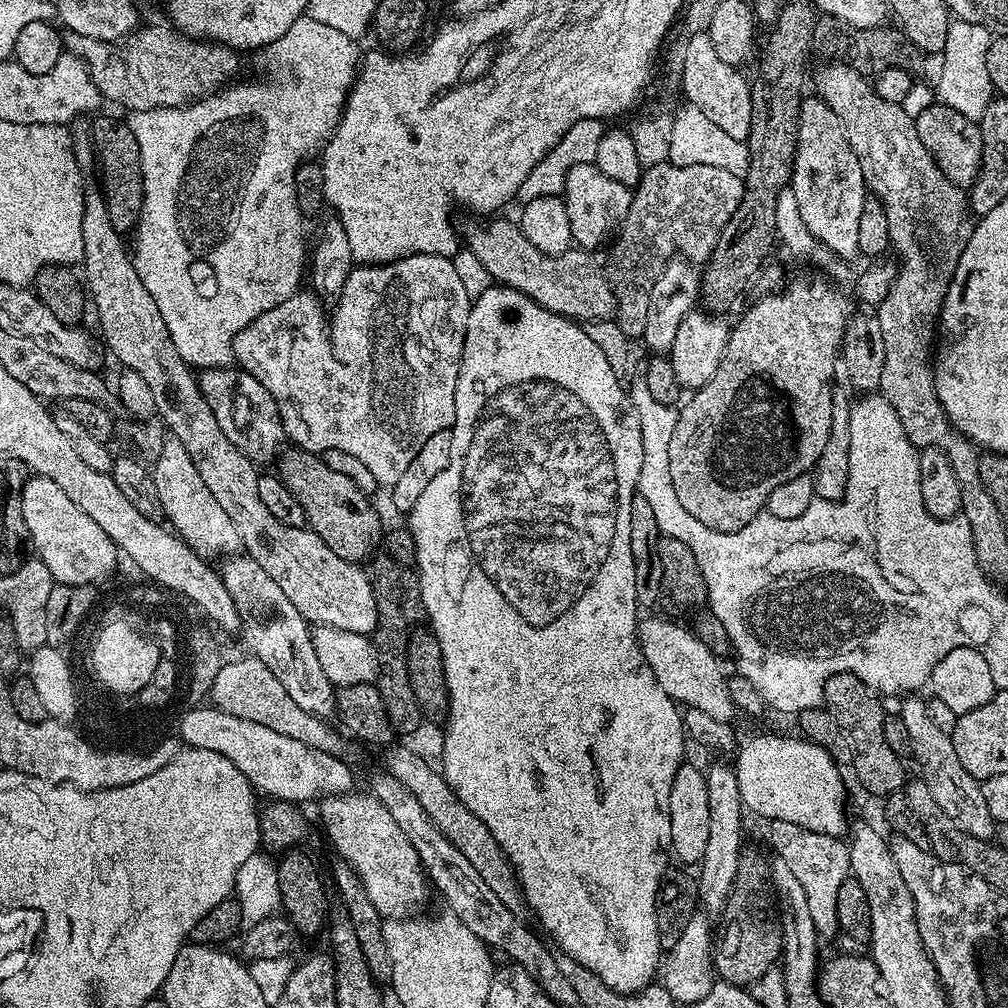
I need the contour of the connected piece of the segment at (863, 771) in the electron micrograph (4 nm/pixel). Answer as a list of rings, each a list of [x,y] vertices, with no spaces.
[[[849,672],[834,674],[824,686],[823,707],[828,709],[834,722],[838,722],[838,730],[842,730],[842,734],[850,738],[851,771],[856,771],[856,780],[866,791],[873,792],[879,798],[885,798],[905,787],[904,766],[906,764],[886,744],[883,734],[886,708],[883,708],[879,702],[881,703],[870,689],[857,676],[852,676]]]

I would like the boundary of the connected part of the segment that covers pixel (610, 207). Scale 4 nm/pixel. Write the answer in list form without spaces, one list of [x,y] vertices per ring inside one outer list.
[[[580,163],[569,170],[562,199],[566,206],[573,243],[585,250],[596,250],[601,238],[629,212],[632,192],[627,185],[604,175],[595,163]]]

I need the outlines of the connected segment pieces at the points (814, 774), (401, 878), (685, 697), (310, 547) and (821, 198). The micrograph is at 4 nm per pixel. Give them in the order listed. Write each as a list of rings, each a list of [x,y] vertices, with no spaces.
[[[752,736],[735,753],[734,767],[738,778],[740,803],[756,816],[765,816],[765,821],[781,820],[794,822],[806,830],[814,830],[826,836],[843,837],[849,831],[850,819],[844,813],[844,780],[840,777],[841,765],[832,759],[822,746],[807,738],[795,740],[792,736]]]
[[[353,790],[344,792],[341,796],[326,796],[319,801],[320,820],[324,823],[324,832],[332,843],[332,848],[339,859],[346,861],[358,874],[366,894],[370,894],[370,902],[380,911],[384,918],[404,918],[412,912],[430,893],[430,884],[426,879],[424,867],[410,844],[406,834],[394,822],[388,810],[376,804],[376,800],[367,791]]]
[[[652,616],[649,620],[639,621],[638,639],[640,653],[650,666],[654,678],[677,705],[685,709],[702,710],[703,713],[724,721],[731,721],[737,715],[734,702],[730,700],[726,672],[720,669],[715,654],[690,629],[683,628],[672,620]]]
[[[296,526],[294,531],[288,532],[288,536],[280,536],[280,540],[276,540],[276,544],[284,544],[288,552],[274,550],[271,554],[259,557],[261,566],[269,572],[274,581],[278,582],[283,593],[290,598],[290,602],[297,607],[309,625],[350,630],[350,634],[362,634],[363,636],[375,633],[378,610],[374,602],[374,590],[369,573],[365,569],[363,572],[360,569],[363,567],[359,563],[346,558],[338,558],[338,554],[334,554],[334,550],[326,546],[326,542],[320,544],[322,538],[316,540],[317,536],[318,534],[307,526]]]
[[[809,94],[809,96],[805,95],[800,102],[800,114],[796,125],[796,157],[792,163],[792,178],[790,185],[797,199],[801,220],[806,224],[806,229],[813,235],[814,239],[816,239],[818,243],[824,244],[829,251],[835,253],[840,259],[851,261],[853,259],[852,255],[855,257],[860,251],[860,247],[858,246],[858,218],[862,218],[862,206],[866,199],[864,175],[862,174],[862,166],[858,166],[858,158],[854,154],[850,142],[846,138],[844,128],[840,125],[838,114],[834,114],[834,110],[830,110],[830,106],[826,106],[826,102],[815,94]]]

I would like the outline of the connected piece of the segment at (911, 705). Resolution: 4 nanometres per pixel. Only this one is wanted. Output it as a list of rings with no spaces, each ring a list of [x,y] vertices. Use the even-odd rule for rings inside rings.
[[[916,694],[909,695],[898,708],[898,715],[902,722],[906,724],[906,731],[910,734],[910,746],[914,763],[920,767],[918,772],[919,779],[926,782],[930,794],[934,794],[934,802],[942,806],[942,814],[958,826],[966,834],[974,834],[974,838],[992,840],[995,837],[998,824],[992,820],[989,807],[982,798],[980,789],[981,781],[975,780],[971,774],[962,766],[962,761],[958,758],[958,753],[954,751],[954,742],[949,733],[938,730],[934,726],[934,718],[930,718],[928,705],[921,697]]]

